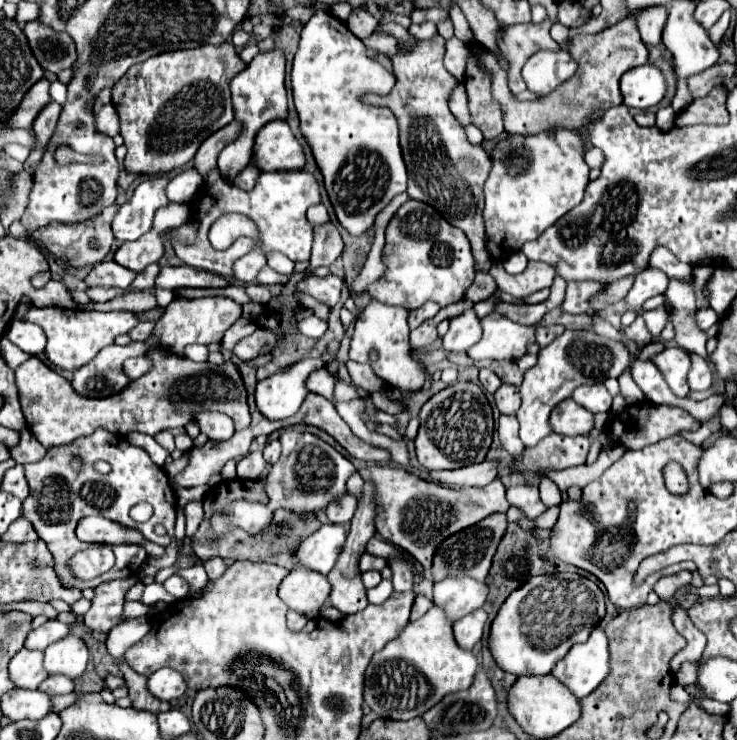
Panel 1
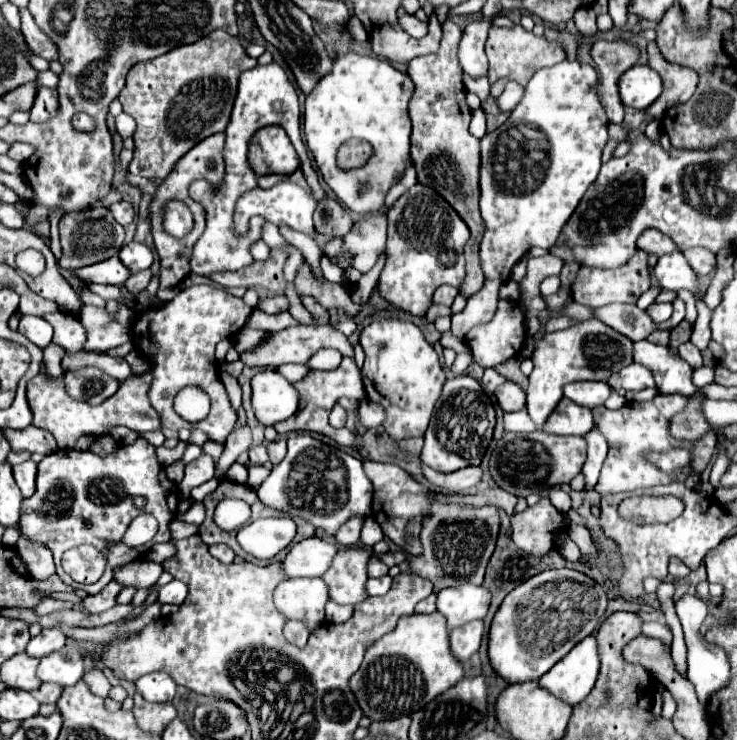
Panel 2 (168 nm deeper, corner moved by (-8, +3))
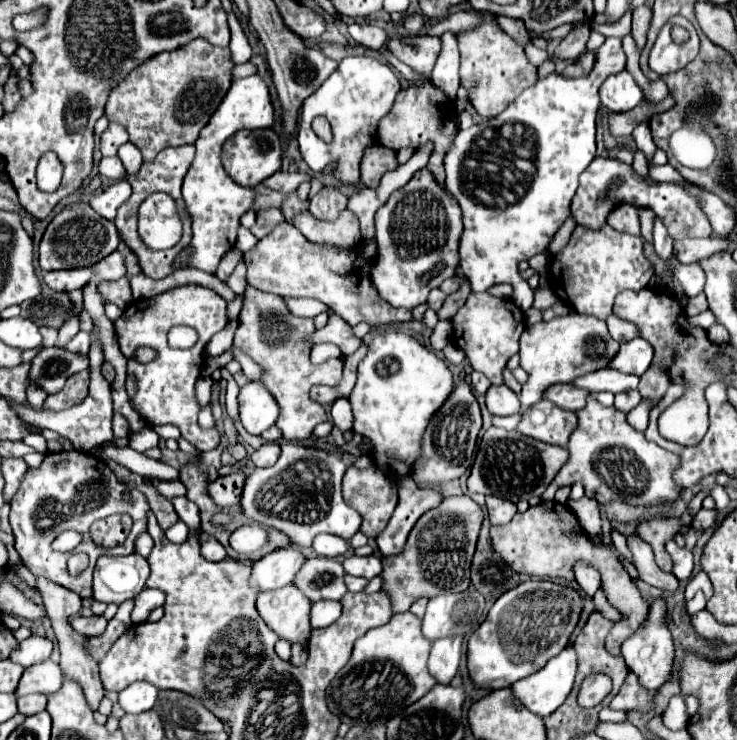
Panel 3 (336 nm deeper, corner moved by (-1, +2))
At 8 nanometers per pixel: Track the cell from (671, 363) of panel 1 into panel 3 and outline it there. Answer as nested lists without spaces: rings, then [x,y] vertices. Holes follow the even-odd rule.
[[[632,338],[624,344],[620,344],[618,354],[610,360],[608,368],[614,368],[618,372],[628,374],[644,374],[652,362],[652,348],[642,338]]]

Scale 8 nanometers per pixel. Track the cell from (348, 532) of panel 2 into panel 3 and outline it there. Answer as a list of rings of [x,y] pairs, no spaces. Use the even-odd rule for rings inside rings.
[[[318,534],[318,536],[314,538],[312,550],[314,550],[318,556],[334,558],[334,556],[340,556],[340,554],[348,552],[350,546],[348,546],[346,540],[338,538],[338,536],[332,536],[332,534]]]

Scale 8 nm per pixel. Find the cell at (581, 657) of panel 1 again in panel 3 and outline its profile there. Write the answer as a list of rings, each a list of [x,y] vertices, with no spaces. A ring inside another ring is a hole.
[[[568,646],[558,656],[548,660],[548,664],[542,670],[512,684],[510,690],[526,710],[546,718],[570,694],[576,668],[578,666],[576,666],[574,648]]]

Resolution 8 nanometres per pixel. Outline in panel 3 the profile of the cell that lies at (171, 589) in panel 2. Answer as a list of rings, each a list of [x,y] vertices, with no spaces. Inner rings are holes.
[[[144,588],[136,598],[134,598],[134,610],[132,610],[132,622],[134,624],[142,624],[148,620],[150,612],[158,606],[164,604],[164,598],[162,592],[158,590],[150,590],[150,588]]]

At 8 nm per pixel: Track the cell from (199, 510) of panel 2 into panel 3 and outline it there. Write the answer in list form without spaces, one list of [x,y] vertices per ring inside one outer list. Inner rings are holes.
[[[176,522],[172,528],[166,530],[166,538],[174,544],[182,544],[188,538],[188,526],[184,522]]]

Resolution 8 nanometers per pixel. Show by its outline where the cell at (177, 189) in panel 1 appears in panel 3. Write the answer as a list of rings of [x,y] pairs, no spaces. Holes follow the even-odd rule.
[[[252,74],[242,80],[234,80],[228,94],[220,102],[218,110],[210,118],[210,122],[202,128],[198,140],[194,142],[196,146],[196,156],[190,164],[188,174],[184,176],[182,184],[182,198],[186,202],[186,210],[192,218],[192,246],[194,246],[194,256],[190,260],[192,268],[200,268],[204,272],[214,274],[218,268],[218,262],[222,256],[234,248],[236,244],[236,232],[240,226],[240,216],[250,210],[254,192],[252,188],[242,188],[226,176],[222,162],[220,162],[220,148],[222,142],[228,140],[228,136],[236,134],[238,130],[244,128],[270,128],[274,122],[274,108],[270,100],[270,92],[266,82]]]

